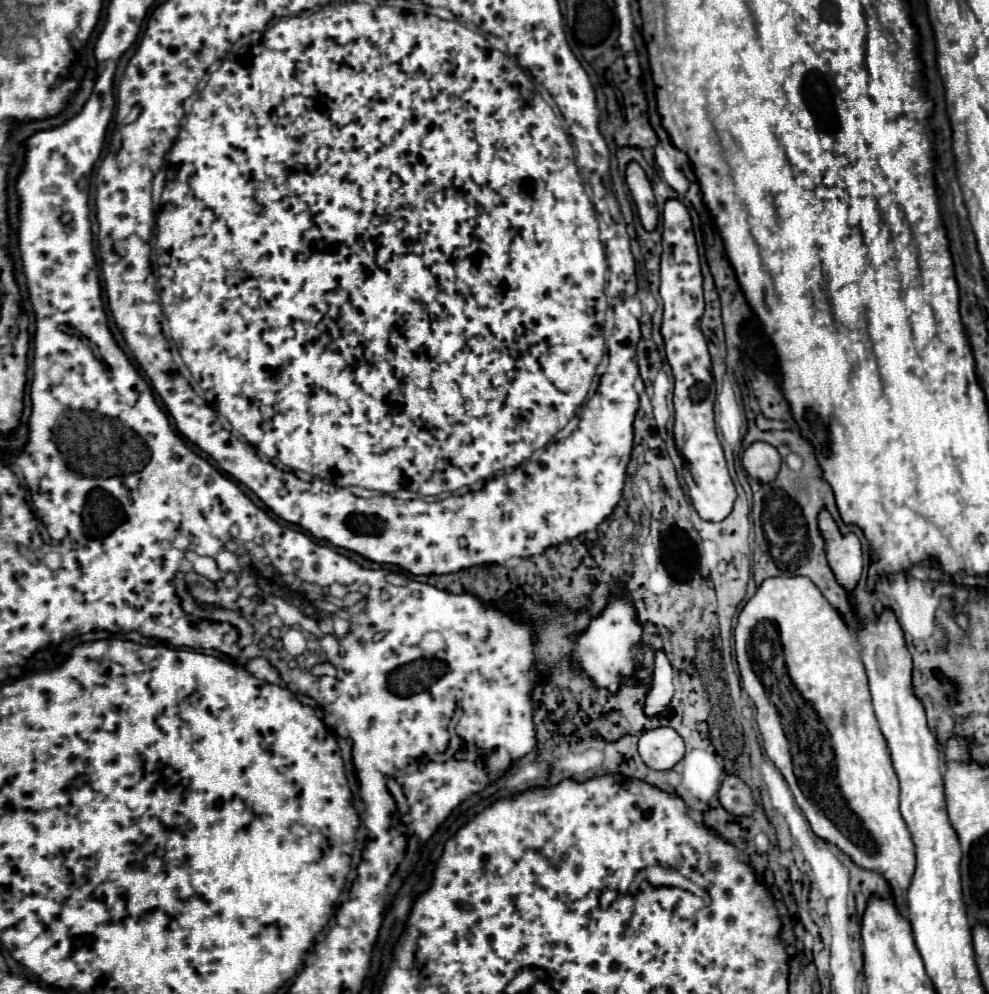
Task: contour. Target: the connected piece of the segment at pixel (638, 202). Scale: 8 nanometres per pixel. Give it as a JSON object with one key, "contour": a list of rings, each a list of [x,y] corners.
{"contour":[[[637,162],[627,164],[625,182],[629,186],[629,192],[633,196],[633,202],[637,206],[639,220],[647,232],[651,232],[657,226],[657,204],[651,190],[651,184],[643,172],[643,168]]]}

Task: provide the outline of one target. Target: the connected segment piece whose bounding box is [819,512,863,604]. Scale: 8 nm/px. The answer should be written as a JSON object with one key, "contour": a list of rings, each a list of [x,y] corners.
{"contour":[[[829,512],[819,514],[819,528],[825,538],[825,552],[827,560],[839,580],[841,586],[849,592],[849,602],[853,604],[853,588],[863,572],[863,554],[861,554],[861,544],[855,534],[847,534],[845,538],[839,534],[837,524],[829,516]]]}

